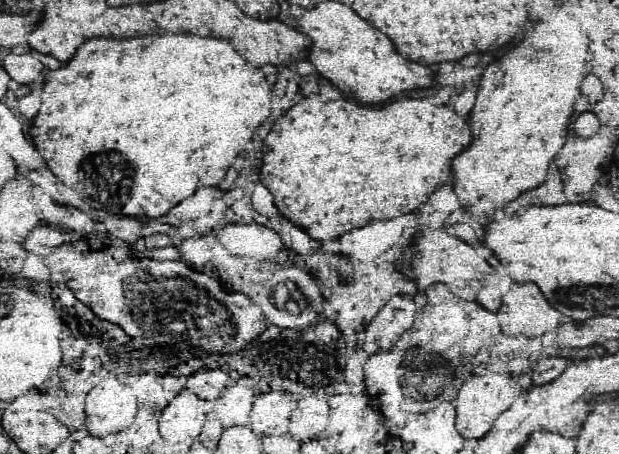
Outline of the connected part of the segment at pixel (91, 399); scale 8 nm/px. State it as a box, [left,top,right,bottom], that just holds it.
[86,377,138,437]

